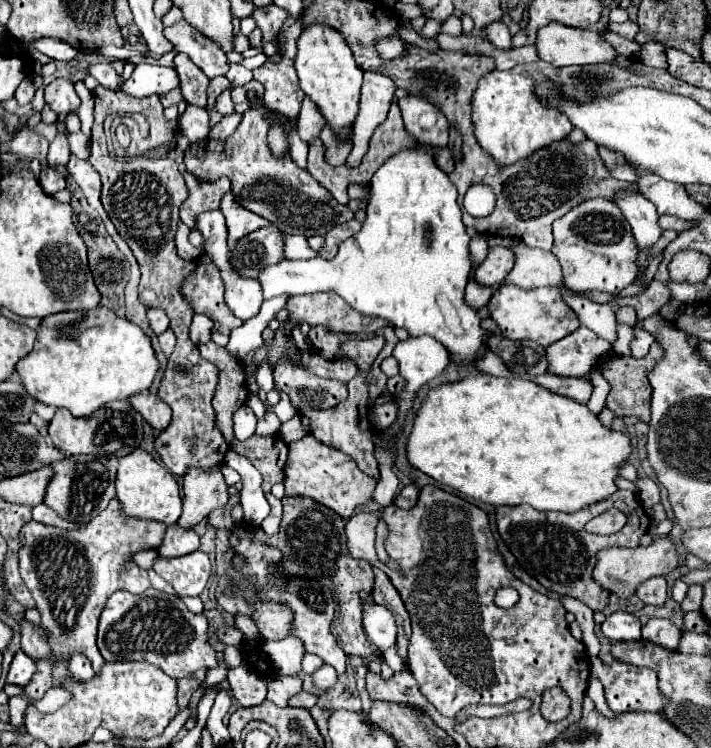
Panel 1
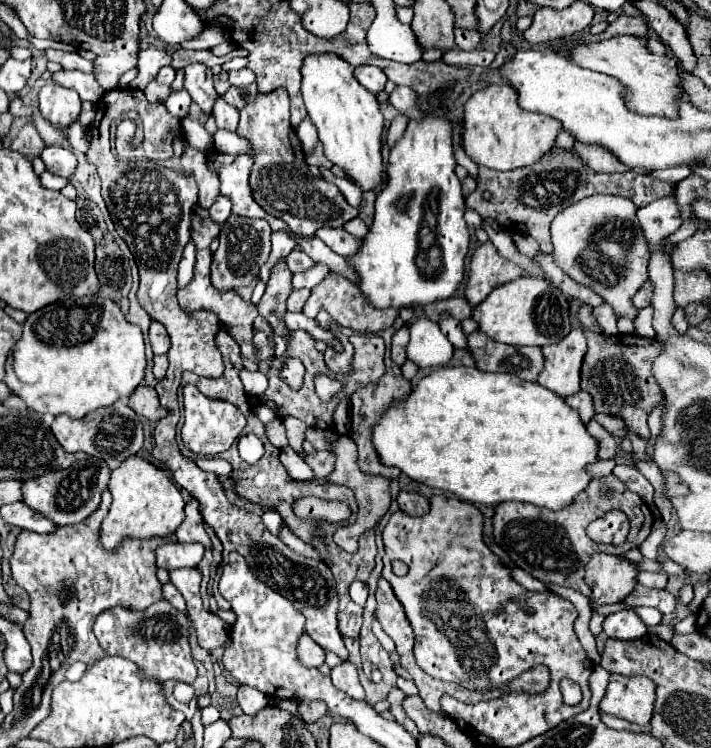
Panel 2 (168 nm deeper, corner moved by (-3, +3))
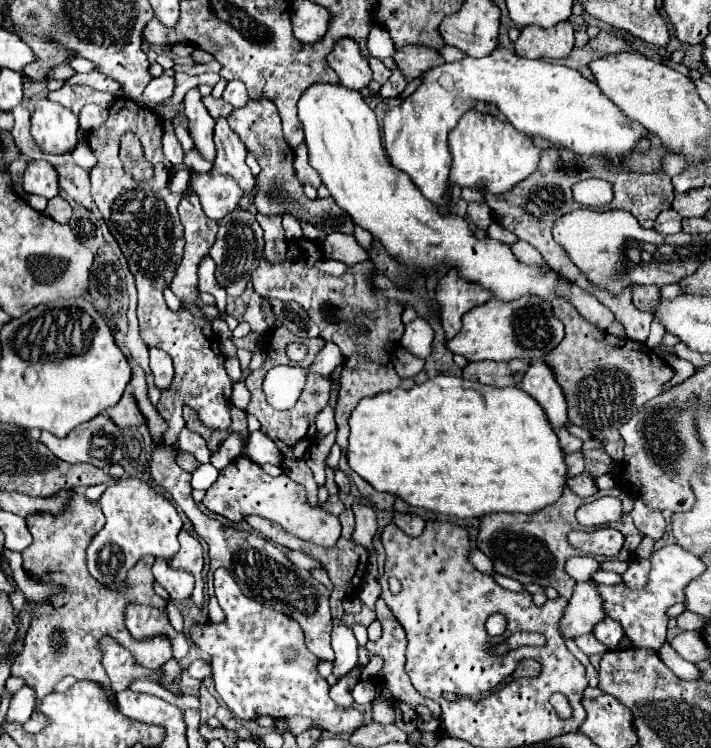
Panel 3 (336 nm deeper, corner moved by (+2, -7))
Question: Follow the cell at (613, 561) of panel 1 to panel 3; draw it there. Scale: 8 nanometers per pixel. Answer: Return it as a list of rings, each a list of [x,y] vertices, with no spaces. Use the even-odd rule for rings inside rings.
[[[586,580],[576,582],[574,596],[568,602],[564,618],[560,622],[560,630],[564,638],[578,638],[582,634],[592,632],[594,624],[606,618],[602,610],[602,596],[598,592],[598,582]]]

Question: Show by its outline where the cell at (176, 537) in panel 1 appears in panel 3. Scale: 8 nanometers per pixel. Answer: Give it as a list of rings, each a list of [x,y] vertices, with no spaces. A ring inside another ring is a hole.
[[[156,560],[152,566],[152,574],[156,582],[168,590],[172,600],[190,598],[194,588],[194,576],[190,576],[190,572],[182,572],[176,568],[172,570],[166,560]]]

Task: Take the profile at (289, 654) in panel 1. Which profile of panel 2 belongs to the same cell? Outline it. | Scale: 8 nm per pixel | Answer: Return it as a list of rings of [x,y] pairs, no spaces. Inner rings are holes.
[[[303,634],[303,638],[299,640],[299,658],[305,666],[321,666],[325,662],[325,650],[307,634]]]

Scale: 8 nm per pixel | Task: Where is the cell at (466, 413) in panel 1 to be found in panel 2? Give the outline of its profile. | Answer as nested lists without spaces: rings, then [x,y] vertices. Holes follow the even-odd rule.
[[[467,366],[439,368],[439,370],[433,370],[429,376],[421,378],[407,398],[403,398],[399,402],[393,402],[381,414],[379,422],[373,424],[373,428],[371,428],[371,444],[373,444],[373,450],[377,452],[381,464],[391,466],[391,468],[399,468],[411,480],[415,480],[419,484],[425,484],[429,488],[437,488],[437,490],[443,490],[443,492],[449,492],[449,494],[457,496],[463,502],[485,504],[485,506],[497,506],[497,504],[507,502],[507,500],[531,502],[535,506],[549,508],[549,510],[559,510],[563,506],[569,506],[573,502],[575,494],[585,490],[587,484],[591,482],[591,476],[585,472],[585,464],[597,460],[597,442],[589,436],[587,428],[583,428],[583,422],[579,422],[579,416],[575,414],[575,410],[571,410],[571,406],[567,406],[563,398],[559,398],[557,394],[551,394],[551,390],[539,386],[537,382],[523,382],[523,380],[511,376],[511,374],[501,374],[501,372],[499,374],[497,372],[491,374],[491,372],[481,372],[481,370],[467,368]]]

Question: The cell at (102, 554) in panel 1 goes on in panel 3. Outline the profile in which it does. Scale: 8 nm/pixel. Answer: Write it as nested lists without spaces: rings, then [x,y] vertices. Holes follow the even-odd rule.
[[[76,492],[70,502],[70,512],[64,512],[60,516],[52,516],[48,512],[34,514],[26,518],[26,524],[34,538],[32,546],[22,552],[26,576],[34,582],[50,584],[60,590],[58,594],[52,594],[40,602],[28,602],[28,606],[32,608],[32,622],[26,632],[24,650],[16,656],[10,670],[12,676],[20,676],[24,684],[36,692],[34,712],[30,720],[22,724],[22,728],[26,732],[40,732],[42,728],[46,728],[46,716],[38,712],[38,704],[60,682],[60,674],[72,674],[78,680],[94,680],[108,688],[108,676],[100,664],[100,636],[110,634],[112,638],[116,638],[134,654],[136,662],[146,668],[160,668],[172,658],[172,652],[170,640],[166,640],[166,636],[154,636],[154,640],[134,640],[124,624],[126,604],[166,608],[166,600],[162,600],[154,592],[154,576],[150,570],[154,556],[144,556],[142,560],[138,560],[138,564],[128,572],[124,588],[120,590],[110,590],[110,586],[98,584],[98,580],[94,580],[86,568],[86,550],[90,538],[105,524],[98,502],[92,502],[82,492]]]

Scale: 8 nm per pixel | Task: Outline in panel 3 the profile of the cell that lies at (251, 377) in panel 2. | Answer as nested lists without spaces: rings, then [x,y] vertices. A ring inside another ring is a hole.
[[[236,356],[227,358],[225,360],[225,368],[229,377],[231,378],[232,384],[235,384],[241,380],[242,370],[240,368],[239,360]]]

